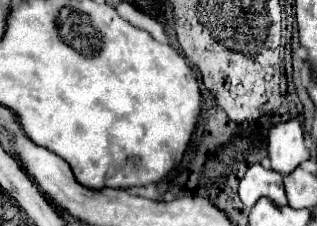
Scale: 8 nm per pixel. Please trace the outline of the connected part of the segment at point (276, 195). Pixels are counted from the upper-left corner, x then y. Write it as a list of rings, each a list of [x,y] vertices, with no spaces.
[[[252,164],[246,170],[246,174],[240,178],[238,194],[240,194],[246,208],[252,208],[256,204],[256,200],[262,196],[270,198],[278,206],[288,204],[286,194],[284,194],[282,174],[268,170],[262,164]]]

